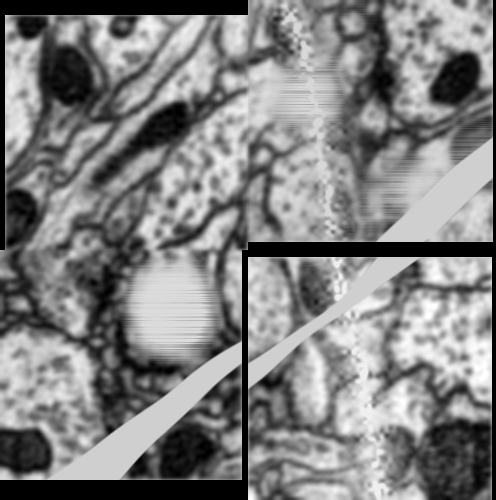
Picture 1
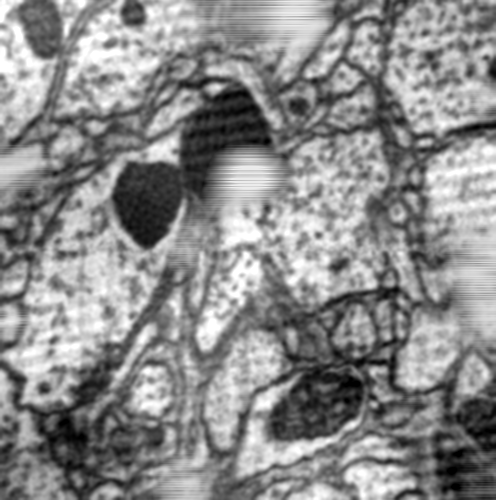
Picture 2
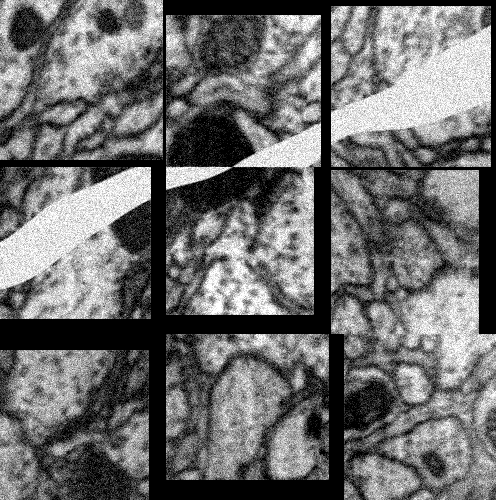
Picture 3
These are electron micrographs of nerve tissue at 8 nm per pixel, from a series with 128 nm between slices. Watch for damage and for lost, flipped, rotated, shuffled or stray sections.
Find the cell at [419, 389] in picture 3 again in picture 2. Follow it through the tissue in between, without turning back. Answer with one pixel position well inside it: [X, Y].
[379, 374]

